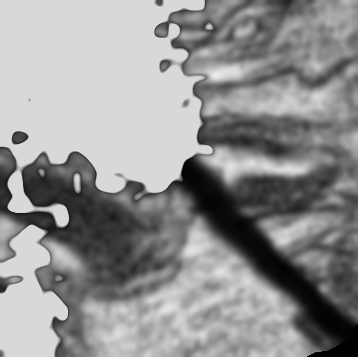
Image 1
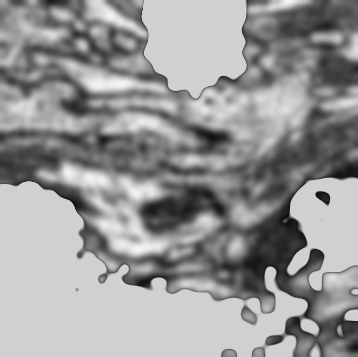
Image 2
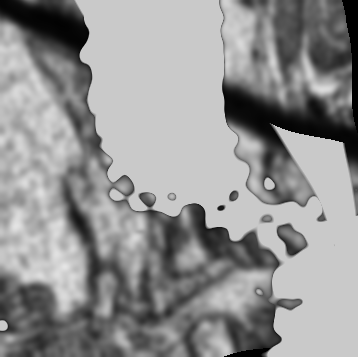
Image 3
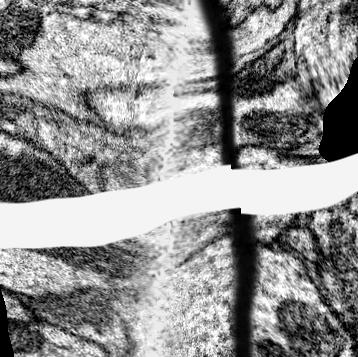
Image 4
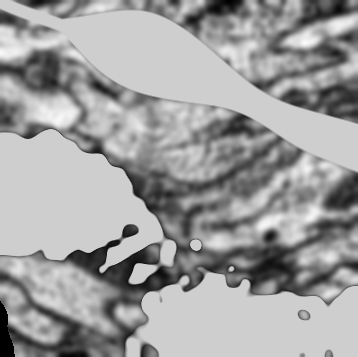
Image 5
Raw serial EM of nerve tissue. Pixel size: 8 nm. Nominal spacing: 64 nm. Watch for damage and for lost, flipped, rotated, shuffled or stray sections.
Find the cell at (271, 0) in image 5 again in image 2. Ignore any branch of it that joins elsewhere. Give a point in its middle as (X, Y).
(126, 42)

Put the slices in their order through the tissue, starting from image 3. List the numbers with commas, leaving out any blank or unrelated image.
3, 4, 1, 2, 5

